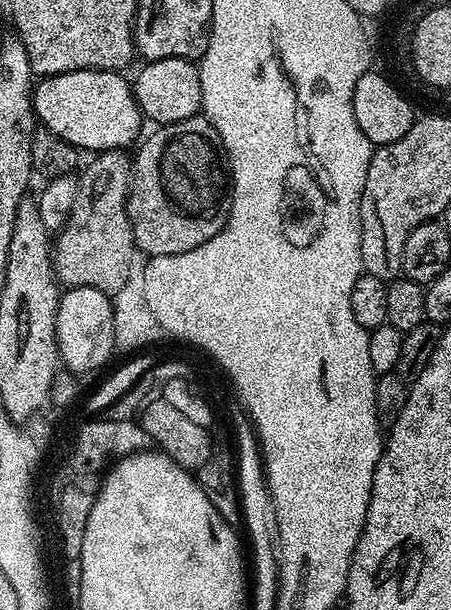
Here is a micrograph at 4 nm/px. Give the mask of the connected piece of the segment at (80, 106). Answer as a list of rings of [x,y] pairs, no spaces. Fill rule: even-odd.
[[[86,70],[73,73],[71,75],[60,75],[57,79],[44,79],[40,81],[35,87],[35,117],[40,123],[43,122],[48,126],[46,128],[52,135],[58,137],[61,141],[67,143],[69,146],[75,147],[79,152],[85,152],[85,150],[95,150],[94,152],[123,152],[128,148],[126,146],[131,146],[139,138],[139,129],[145,126],[145,119],[143,114],[139,110],[139,105],[135,99],[135,91],[133,89],[132,83],[127,82],[123,79],[124,75],[122,73],[113,70]]]

